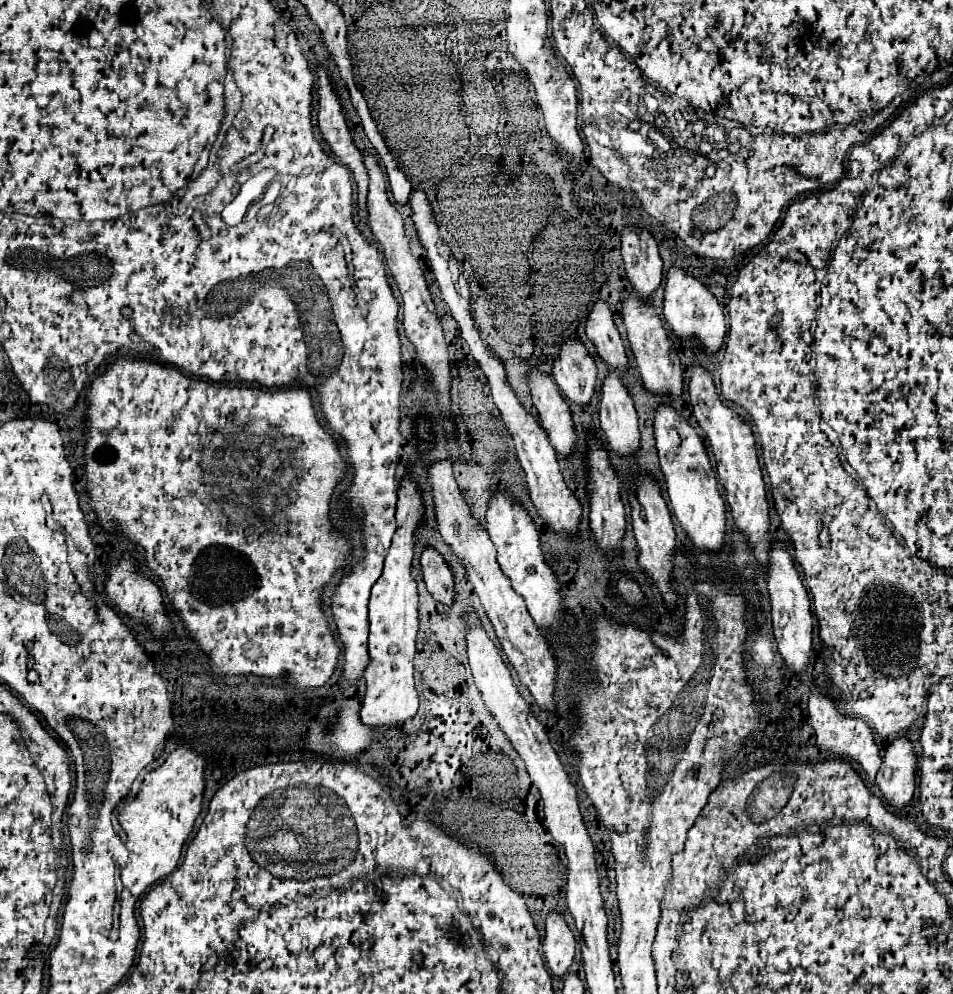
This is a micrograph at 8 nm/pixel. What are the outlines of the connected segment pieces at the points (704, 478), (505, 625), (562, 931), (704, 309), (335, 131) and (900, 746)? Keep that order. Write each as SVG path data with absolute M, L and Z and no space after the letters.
M660 404L656 408L656 416L654 416L654 438L656 438L656 448L658 448L658 458L660 458L660 468L664 472L666 478L666 488L668 488L668 498L672 504L672 510L680 522L680 526L688 532L688 536L694 540L696 546L702 546L706 552L718 552L722 548L722 540L724 540L724 530L726 530L726 520L724 520L724 500L718 492L718 482L716 482L716 474L712 470L708 452L704 448L702 438L698 436L698 432L690 426L690 422L678 412L674 410L670 404Z
M450 460L434 462L428 468L428 480L432 484L436 518L438 518L438 532L442 536L442 542L452 548L452 552L460 558L462 566L466 568L468 580L472 584L474 592L478 594L478 598L486 610L486 616L490 618L490 622L496 630L496 636L502 644L502 650L506 652L510 664L516 668L520 682L530 690L530 694L534 696L536 704L542 710L552 712L554 710L556 662L552 658L552 652L548 650L548 644L544 642L544 636L540 634L534 620L530 618L526 604L524 604L524 598L512 590L508 576L504 576L504 572L500 570L500 566L496 562L496 550L488 538L486 528L482 528L482 524L478 524L472 518L470 506L462 498L462 492L452 476L452 462Z
M550 912L546 918L546 936L544 936L544 962L550 972L562 976L570 970L574 960L576 940L566 920L558 912Z
M672 266L666 276L666 286L664 286L664 318L674 330L676 336L680 338L696 338L700 340L706 348L706 356L714 358L724 342L726 336L726 322L724 322L724 312L714 294L694 276L686 274L682 268Z
M318 68L318 96L320 96L320 112L318 112L318 126L322 132L322 138L328 142L336 158L346 164L358 184L358 206L360 206L360 218L366 220L366 168L362 166L362 154L352 142L350 128L340 112L338 96L332 90L332 84L328 80L326 68Z
M896 738L886 746L882 766L876 776L876 784L894 808L904 808L910 804L916 780L916 754L908 738Z

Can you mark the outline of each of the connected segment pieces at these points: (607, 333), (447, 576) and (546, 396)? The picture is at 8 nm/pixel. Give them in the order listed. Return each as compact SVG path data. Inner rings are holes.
M602 298L592 304L592 310L586 318L586 334L598 348L598 356L608 364L608 368L626 370L630 366L612 312Z
M426 548L422 552L420 562L422 562L424 582L432 598L440 604L454 604L454 596L456 596L454 572L446 564L446 560L434 548Z
M538 368L530 370L528 384L532 402L538 410L538 418L546 428L552 446L560 456L570 460L576 446L576 430L572 426L572 414L562 392L558 390L556 382Z

